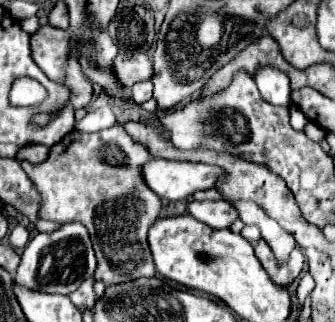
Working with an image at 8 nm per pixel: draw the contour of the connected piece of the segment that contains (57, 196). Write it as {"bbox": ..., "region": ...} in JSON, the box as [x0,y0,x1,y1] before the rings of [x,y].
{"bbox":[22,124,162,284],"region":[[[120,124],[100,132],[70,132],[64,140],[52,146],[46,162],[32,166],[22,160],[24,172],[30,176],[42,194],[40,216],[56,222],[82,222],[92,238],[98,258],[96,280],[104,284],[122,284],[136,278],[156,276],[156,266],[148,248],[148,228],[160,218],[162,202],[144,184],[140,166],[150,160],[148,148],[136,144]]]}

